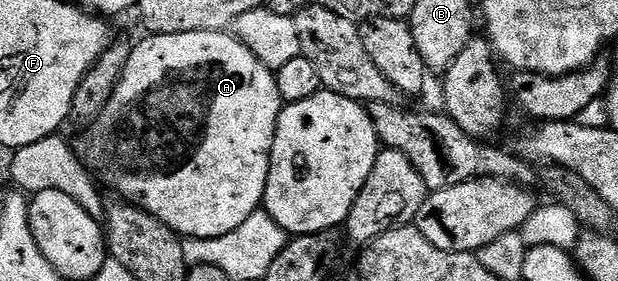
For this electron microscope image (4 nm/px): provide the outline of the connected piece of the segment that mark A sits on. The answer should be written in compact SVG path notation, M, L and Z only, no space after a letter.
M212 30L211 32L183 32L182 34L155 34L142 37L141 43L133 46L127 66L123 68L117 86L107 104L99 111L101 119L97 122L97 130L89 130L78 142L75 142L76 155L86 170L102 187L110 186L118 199L145 210L158 218L167 228L171 228L178 236L185 238L214 238L223 236L247 216L251 216L262 205L269 171L269 154L273 151L273 137L277 131L277 121L283 109L283 103L277 87L277 76L268 70L257 57L247 49L232 33Z

